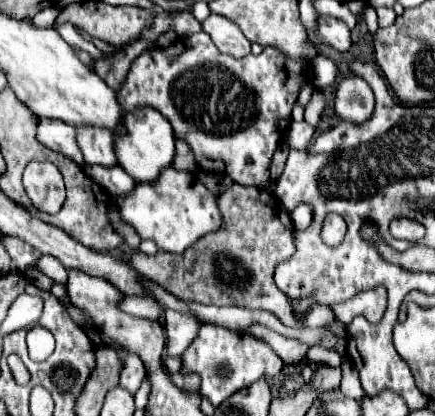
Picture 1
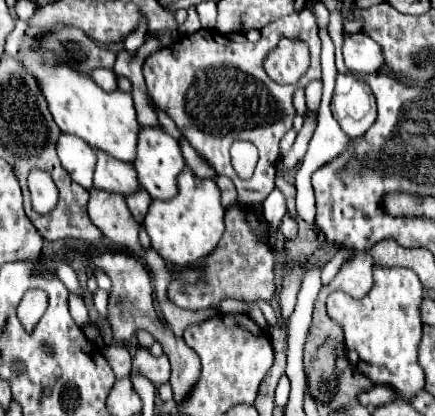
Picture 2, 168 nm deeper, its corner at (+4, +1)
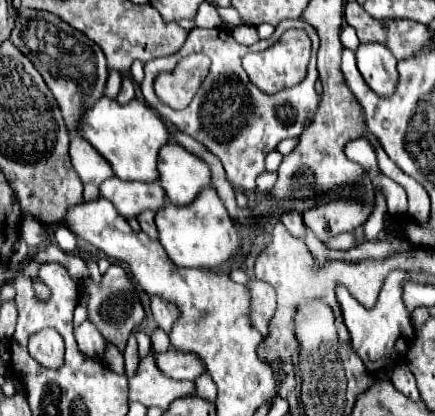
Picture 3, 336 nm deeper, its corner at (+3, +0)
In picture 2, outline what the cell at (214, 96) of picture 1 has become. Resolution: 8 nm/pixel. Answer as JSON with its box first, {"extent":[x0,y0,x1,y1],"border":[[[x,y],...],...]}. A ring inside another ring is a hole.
{"extent":[143,9,321,203],"border":[[[305,9],[283,17],[261,29],[257,45],[249,41],[229,41],[215,29],[201,29],[187,35],[185,41],[183,39],[185,37],[175,41],[171,47],[159,49],[145,61],[143,75],[147,93],[151,95],[153,105],[177,123],[189,145],[217,171],[217,175],[225,175],[235,183],[241,203],[263,203],[275,189],[273,181],[277,173],[275,165],[279,159],[279,141],[291,129],[295,117],[291,103],[293,91],[307,87],[313,79],[321,79],[321,39],[317,35],[317,21]],[[279,35],[285,35],[291,41],[301,39],[309,45],[311,65],[297,85],[277,85],[263,69],[265,57],[279,43]],[[239,139],[249,141],[259,149],[257,171],[247,181],[237,177],[229,157],[231,143]]]}

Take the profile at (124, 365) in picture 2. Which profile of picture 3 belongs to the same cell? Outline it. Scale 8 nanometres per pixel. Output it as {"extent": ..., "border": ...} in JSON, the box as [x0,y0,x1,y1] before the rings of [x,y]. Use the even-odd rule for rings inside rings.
{"extent":[124,336,140,374],"border":[[[134,336],[128,338],[128,346],[126,346],[126,350],[124,350],[124,360],[126,360],[126,372],[128,372],[128,374],[134,374],[134,370],[138,368],[138,362],[140,362],[138,344],[136,344],[136,338],[134,338]]]}

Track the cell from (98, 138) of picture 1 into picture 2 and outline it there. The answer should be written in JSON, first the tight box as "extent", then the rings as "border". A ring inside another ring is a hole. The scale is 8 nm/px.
{"extent":[93,149,139,195],"border":[[[95,149],[95,153],[97,153],[95,175],[93,175],[95,187],[123,193],[123,195],[131,193],[139,187],[133,165],[125,165],[125,161],[113,161],[113,157],[109,157],[109,153],[101,153],[99,149]]]}

